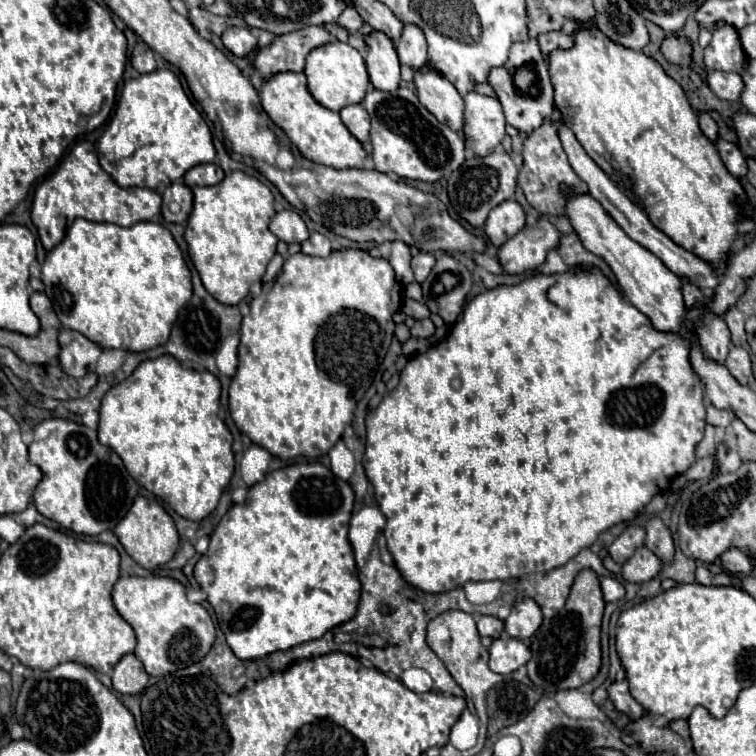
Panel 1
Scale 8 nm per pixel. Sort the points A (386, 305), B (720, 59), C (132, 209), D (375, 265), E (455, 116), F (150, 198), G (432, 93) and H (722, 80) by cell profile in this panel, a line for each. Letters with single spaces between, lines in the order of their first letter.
A D
B
C F
E G
H

